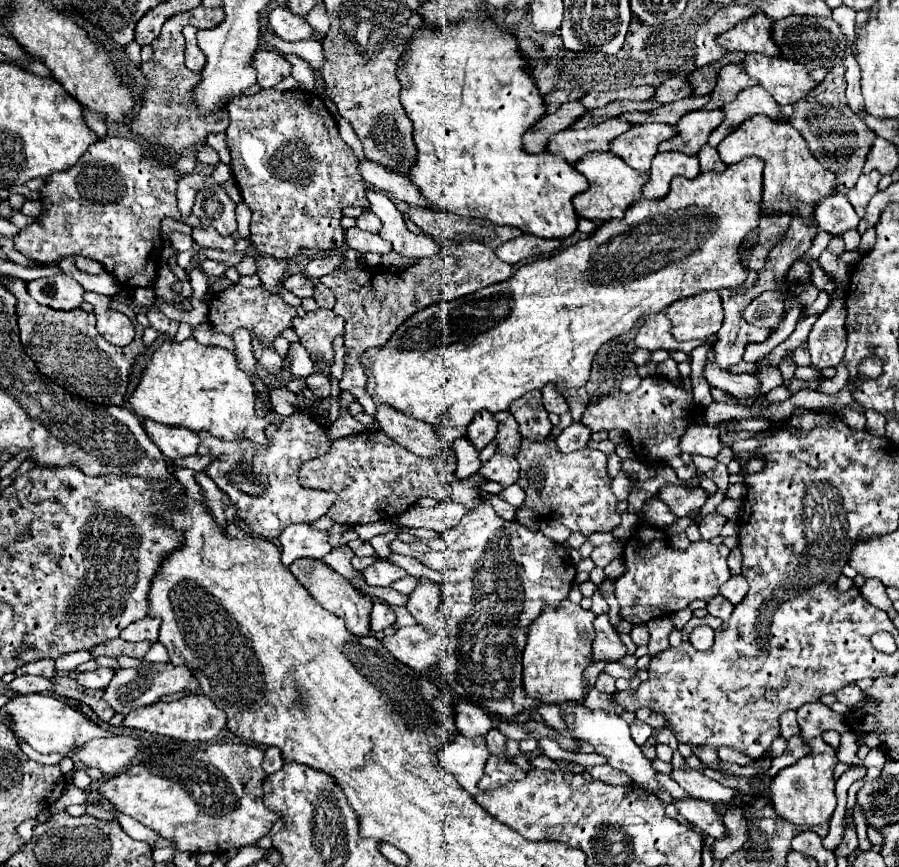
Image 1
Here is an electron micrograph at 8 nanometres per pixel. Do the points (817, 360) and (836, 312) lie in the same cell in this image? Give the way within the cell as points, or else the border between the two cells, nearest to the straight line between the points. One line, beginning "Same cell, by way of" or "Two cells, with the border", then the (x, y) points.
Same cell, by way of (811, 341)

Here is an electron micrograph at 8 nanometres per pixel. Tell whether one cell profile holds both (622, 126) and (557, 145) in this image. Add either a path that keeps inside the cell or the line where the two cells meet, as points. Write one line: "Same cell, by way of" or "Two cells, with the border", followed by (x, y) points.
Same cell, by way of (599, 142), (568, 148)

